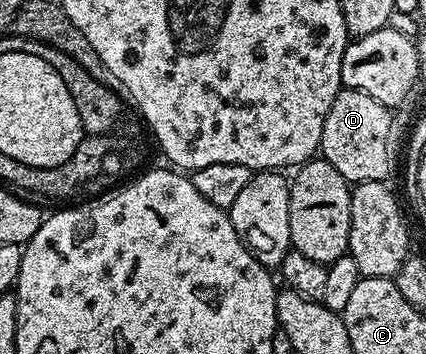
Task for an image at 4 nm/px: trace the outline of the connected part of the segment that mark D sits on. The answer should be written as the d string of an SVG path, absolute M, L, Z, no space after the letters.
M342 89L332 100L332 108L328 108L328 120L324 120L324 132L322 133L321 157L326 159L340 176L344 176L351 184L360 182L386 182L389 174L394 170L394 161L400 158L400 142L398 146L398 134L394 131L395 111L389 106L380 104L372 96L368 96L359 90Z

